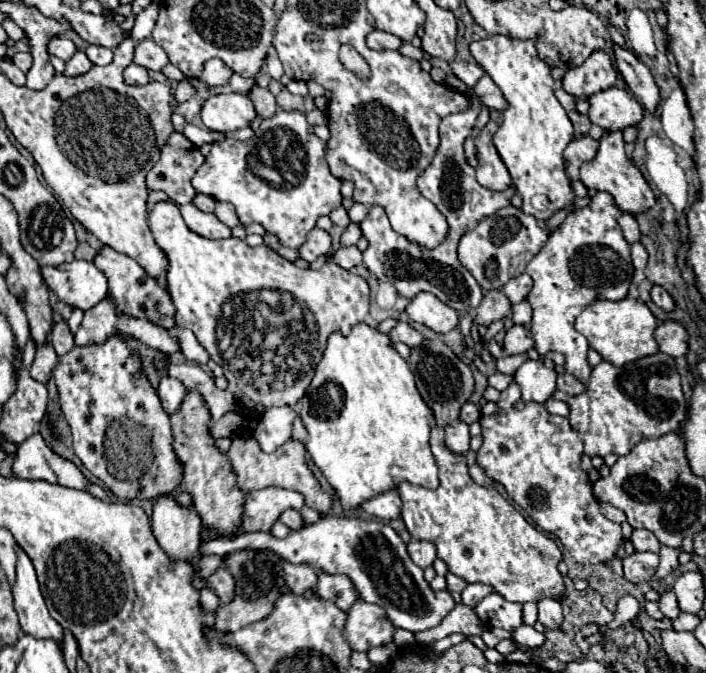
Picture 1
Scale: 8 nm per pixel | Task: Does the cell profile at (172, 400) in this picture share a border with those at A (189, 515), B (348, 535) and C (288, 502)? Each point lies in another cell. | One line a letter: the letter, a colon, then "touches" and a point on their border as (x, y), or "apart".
A: apart
B: apart
C: apart

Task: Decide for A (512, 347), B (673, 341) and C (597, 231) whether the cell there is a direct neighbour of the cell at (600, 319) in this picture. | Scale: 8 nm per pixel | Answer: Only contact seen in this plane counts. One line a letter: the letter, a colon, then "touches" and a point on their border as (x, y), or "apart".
A: apart
B: touches (654, 337)
C: touches (583, 309)

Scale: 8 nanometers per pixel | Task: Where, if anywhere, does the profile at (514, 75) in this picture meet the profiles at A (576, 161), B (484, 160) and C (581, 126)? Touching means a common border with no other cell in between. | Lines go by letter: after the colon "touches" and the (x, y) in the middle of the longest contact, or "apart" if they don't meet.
A: touches (564, 161)
B: touches (499, 155)
C: touches (571, 124)

